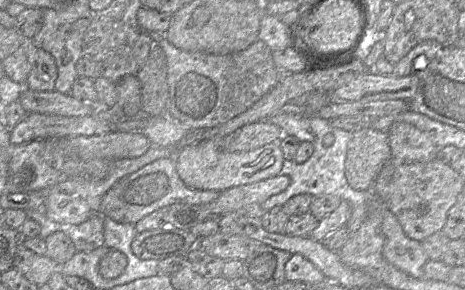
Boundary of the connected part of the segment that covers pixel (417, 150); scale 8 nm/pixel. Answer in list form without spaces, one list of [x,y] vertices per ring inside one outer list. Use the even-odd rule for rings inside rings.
[[[397,122],[387,133],[392,159],[424,163],[440,155],[441,148],[434,143],[432,136],[411,124]]]

